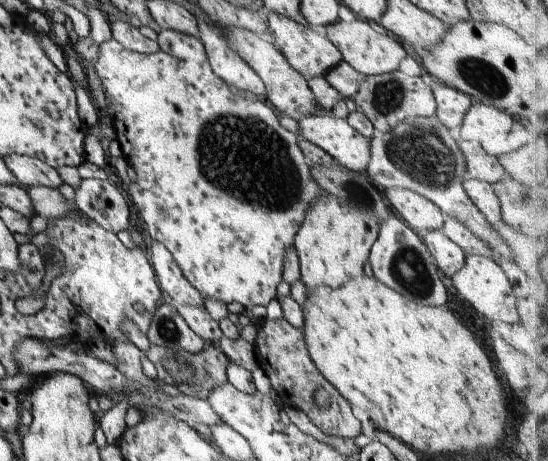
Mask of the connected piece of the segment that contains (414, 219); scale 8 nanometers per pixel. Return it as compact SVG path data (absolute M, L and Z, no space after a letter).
M405 188L387 189L383 195L387 197L390 210L397 212L415 233L443 229L447 216L425 196Z

